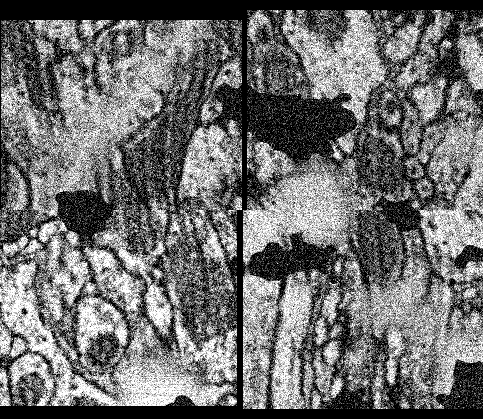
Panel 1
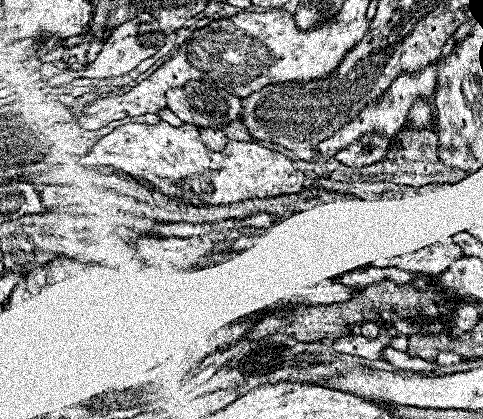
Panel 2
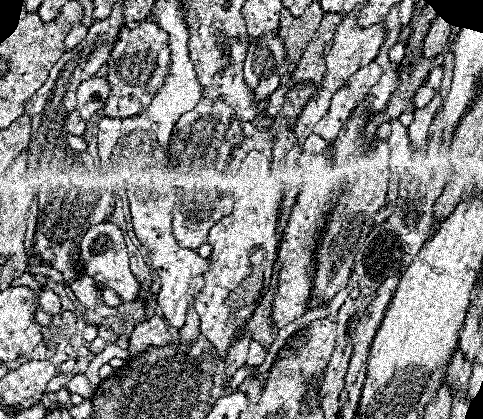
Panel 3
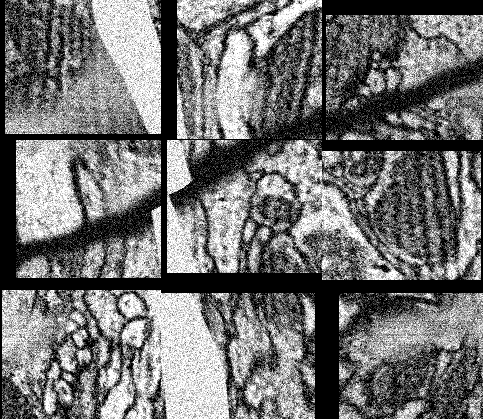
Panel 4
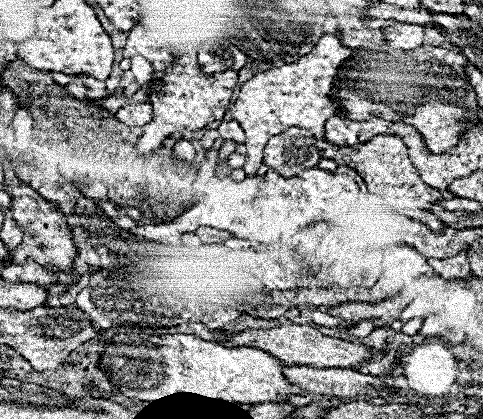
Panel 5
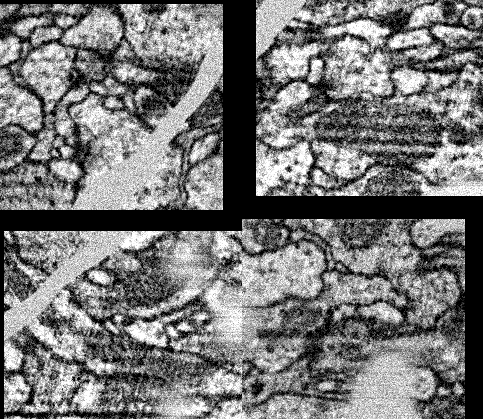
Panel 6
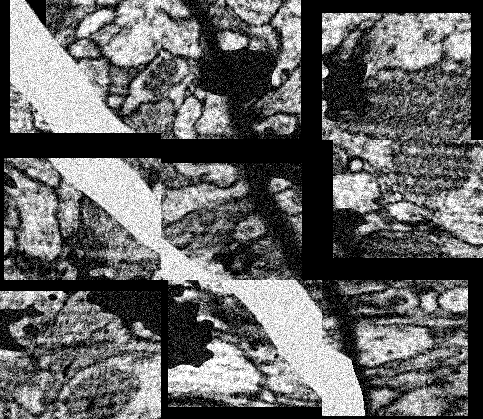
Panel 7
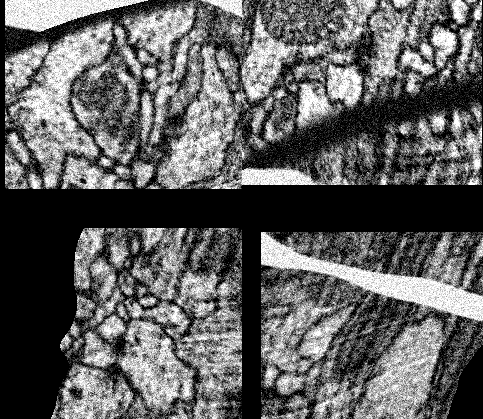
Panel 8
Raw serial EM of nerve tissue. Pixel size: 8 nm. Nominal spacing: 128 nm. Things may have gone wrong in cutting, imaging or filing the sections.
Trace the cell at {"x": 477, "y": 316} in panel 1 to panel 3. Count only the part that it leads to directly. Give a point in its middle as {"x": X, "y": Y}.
{"x": 265, "y": 55}

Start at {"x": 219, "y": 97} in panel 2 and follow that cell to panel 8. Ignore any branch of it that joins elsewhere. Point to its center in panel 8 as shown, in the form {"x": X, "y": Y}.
{"x": 281, "y": 110}

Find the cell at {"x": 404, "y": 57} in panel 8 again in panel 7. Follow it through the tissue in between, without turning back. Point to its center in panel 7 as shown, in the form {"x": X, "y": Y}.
{"x": 429, "y": 298}

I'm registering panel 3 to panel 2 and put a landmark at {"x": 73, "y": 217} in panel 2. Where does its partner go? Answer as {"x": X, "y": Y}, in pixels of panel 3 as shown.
{"x": 252, "y": 385}

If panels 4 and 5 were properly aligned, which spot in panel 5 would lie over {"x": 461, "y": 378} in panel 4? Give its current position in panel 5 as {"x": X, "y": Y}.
{"x": 441, "y": 22}

